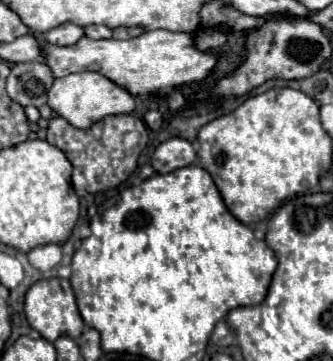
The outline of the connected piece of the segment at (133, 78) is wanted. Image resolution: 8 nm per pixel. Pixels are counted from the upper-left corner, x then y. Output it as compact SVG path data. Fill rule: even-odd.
M166 29L146 31L140 37L118 41L118 39L90 39L84 37L72 47L60 47L42 43L42 59L50 67L54 77L64 77L76 71L96 71L116 85L132 91L136 97L148 97L184 83L202 81L214 67L216 57L194 49L194 37L188 33L172 33Z

